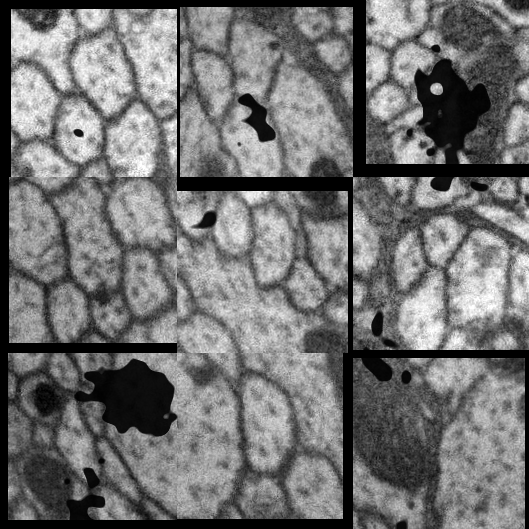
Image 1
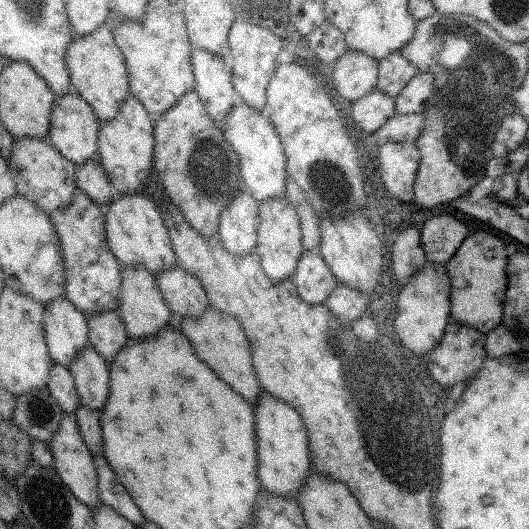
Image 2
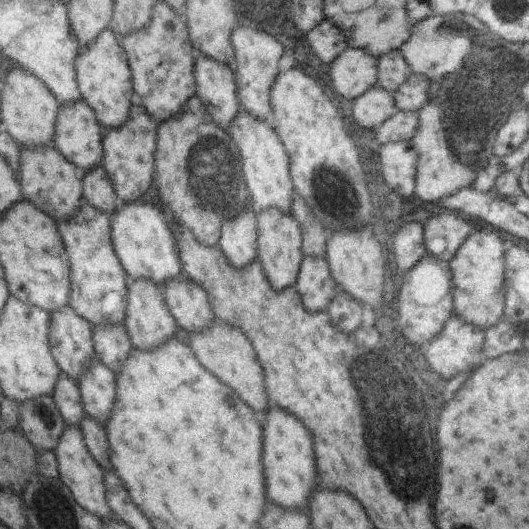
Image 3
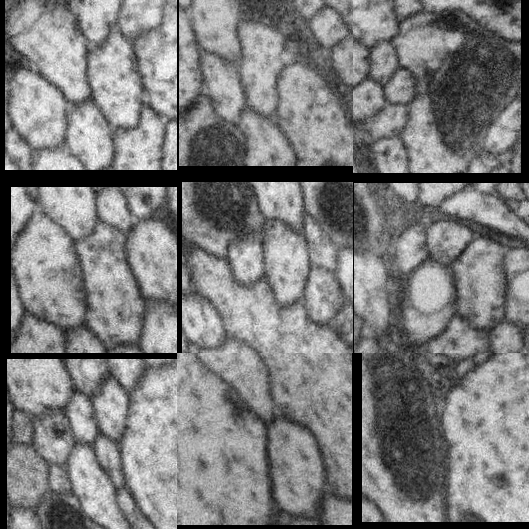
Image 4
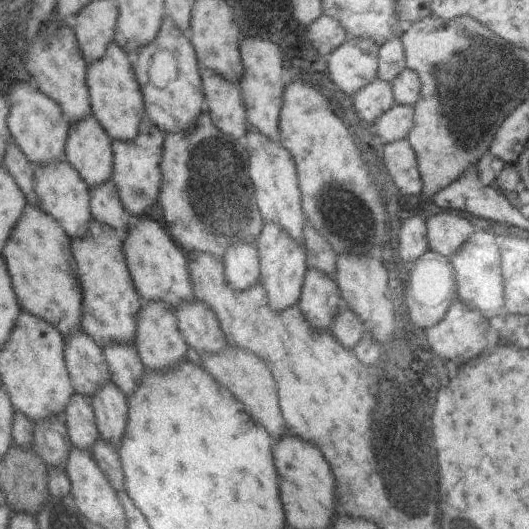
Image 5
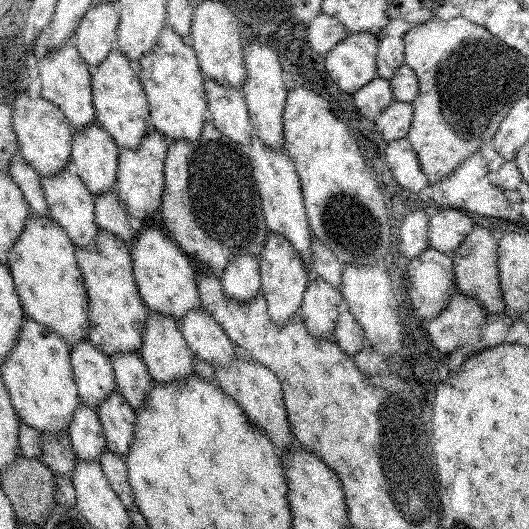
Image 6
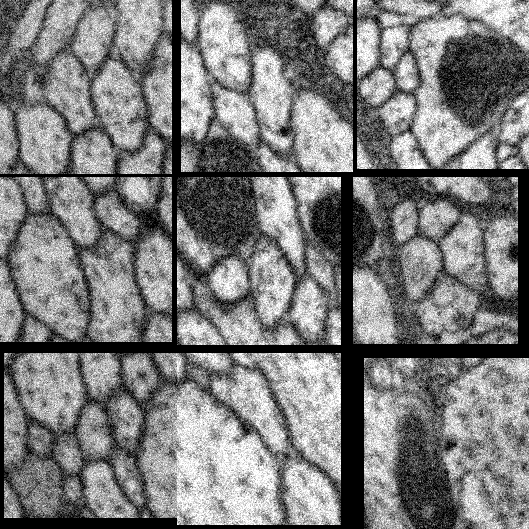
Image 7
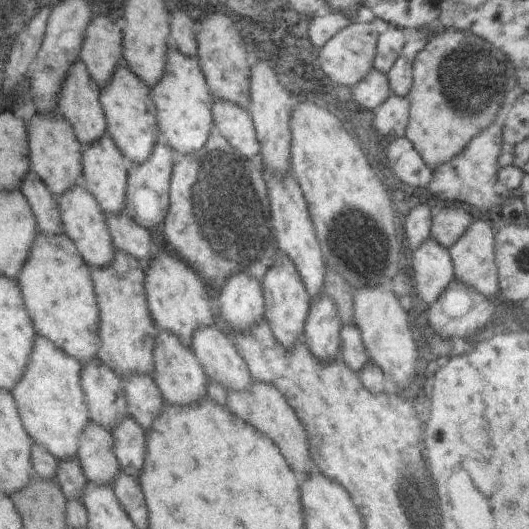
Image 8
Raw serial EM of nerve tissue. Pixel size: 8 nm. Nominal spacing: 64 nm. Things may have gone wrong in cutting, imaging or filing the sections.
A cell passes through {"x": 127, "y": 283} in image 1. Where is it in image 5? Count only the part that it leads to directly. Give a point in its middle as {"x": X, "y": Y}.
{"x": 161, "y": 347}

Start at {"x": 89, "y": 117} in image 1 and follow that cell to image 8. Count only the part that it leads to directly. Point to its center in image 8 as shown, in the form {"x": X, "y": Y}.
{"x": 105, "y": 177}

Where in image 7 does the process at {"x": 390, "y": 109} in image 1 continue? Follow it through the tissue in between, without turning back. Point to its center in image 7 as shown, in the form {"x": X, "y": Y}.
{"x": 380, "y": 86}

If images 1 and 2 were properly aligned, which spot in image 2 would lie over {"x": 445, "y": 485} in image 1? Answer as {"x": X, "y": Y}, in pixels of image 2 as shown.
{"x": 450, "y": 480}

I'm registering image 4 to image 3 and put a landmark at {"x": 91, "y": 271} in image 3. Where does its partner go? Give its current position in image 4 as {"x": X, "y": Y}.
{"x": 101, "y": 281}

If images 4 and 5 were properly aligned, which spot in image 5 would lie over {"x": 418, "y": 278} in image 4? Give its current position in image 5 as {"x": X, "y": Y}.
{"x": 417, "y": 271}

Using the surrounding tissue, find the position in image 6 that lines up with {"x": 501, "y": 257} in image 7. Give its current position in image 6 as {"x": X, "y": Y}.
{"x": 513, "y": 266}

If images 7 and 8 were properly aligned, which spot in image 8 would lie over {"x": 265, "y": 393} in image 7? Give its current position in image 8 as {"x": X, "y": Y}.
{"x": 277, "y": 398}

